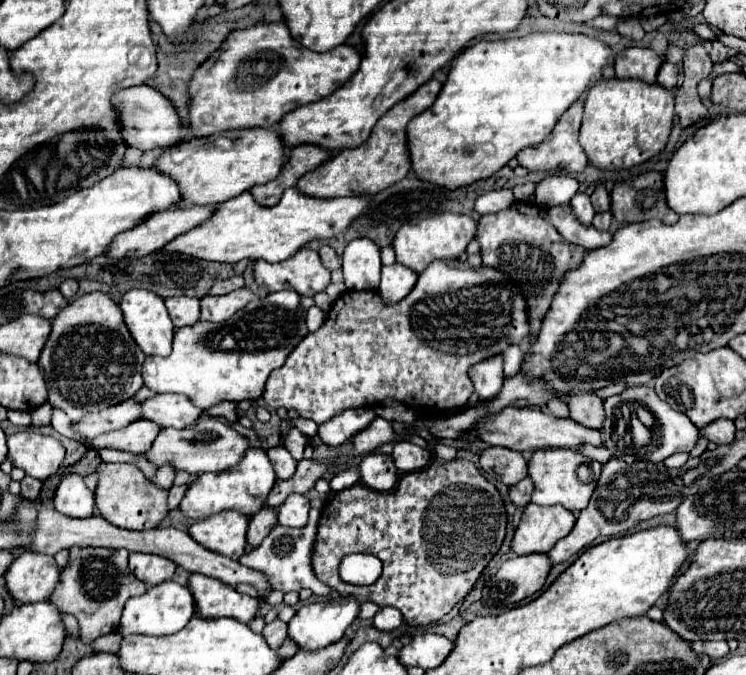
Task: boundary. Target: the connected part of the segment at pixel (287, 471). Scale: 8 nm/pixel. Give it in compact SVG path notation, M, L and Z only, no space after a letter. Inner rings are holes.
M277 446L277 448L271 448L267 454L269 454L269 460L271 460L273 468L275 468L277 478L285 480L285 478L293 476L293 470L297 468L297 462L291 458L291 454L289 454L287 448Z

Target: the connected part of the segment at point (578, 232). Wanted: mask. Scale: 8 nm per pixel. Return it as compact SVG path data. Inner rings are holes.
M561 204L561 206L553 206L545 212L545 218L557 228L557 232L571 244L583 246L585 250L593 250L593 248L601 248L605 244L611 242L611 234L609 232L599 232L593 226L581 224L577 220L577 216L573 214L571 204Z

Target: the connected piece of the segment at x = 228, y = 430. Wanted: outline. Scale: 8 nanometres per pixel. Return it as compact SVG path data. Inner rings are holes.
M201 418L191 428L183 428L183 430L163 428L161 434L155 438L153 446L145 452L145 458L155 468L169 464L175 468L175 472L185 470L189 474L203 474L203 472L223 472L223 470L235 466L247 448L249 448L247 438L237 434L231 426L227 426L215 418Z

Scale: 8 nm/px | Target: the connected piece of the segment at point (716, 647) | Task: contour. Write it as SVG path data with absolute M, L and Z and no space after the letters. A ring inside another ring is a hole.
M725 640L721 642L693 642L691 644L697 654L707 654L709 658L723 658L729 654L729 646Z

